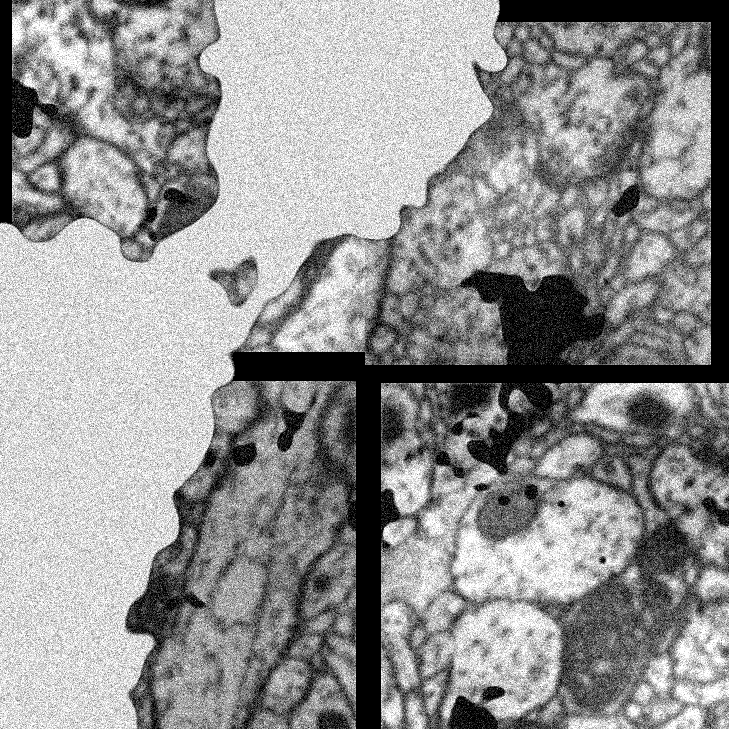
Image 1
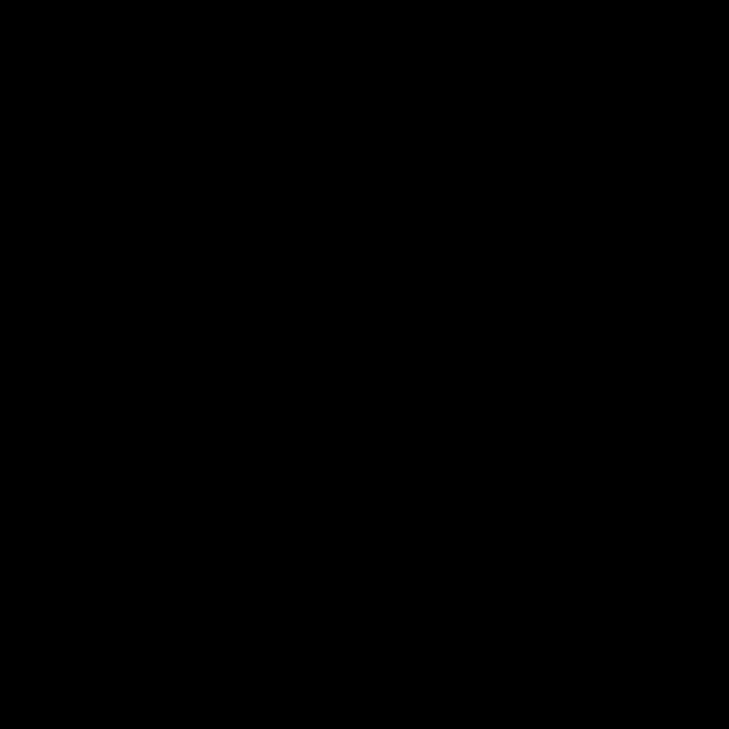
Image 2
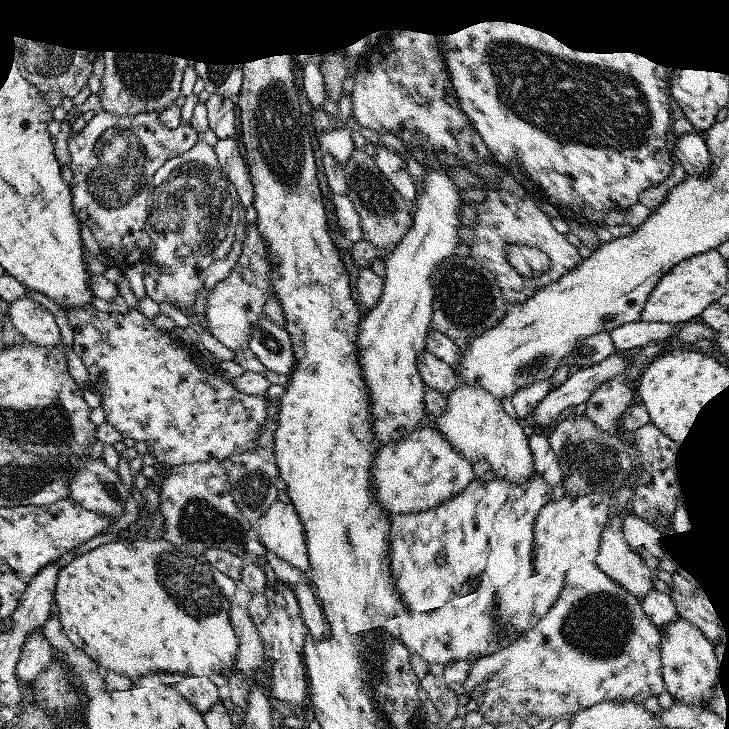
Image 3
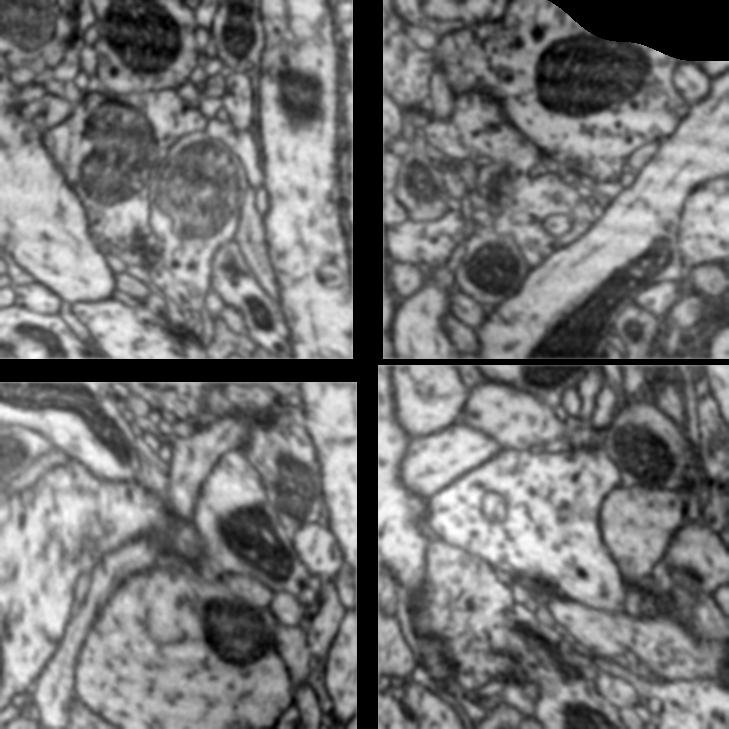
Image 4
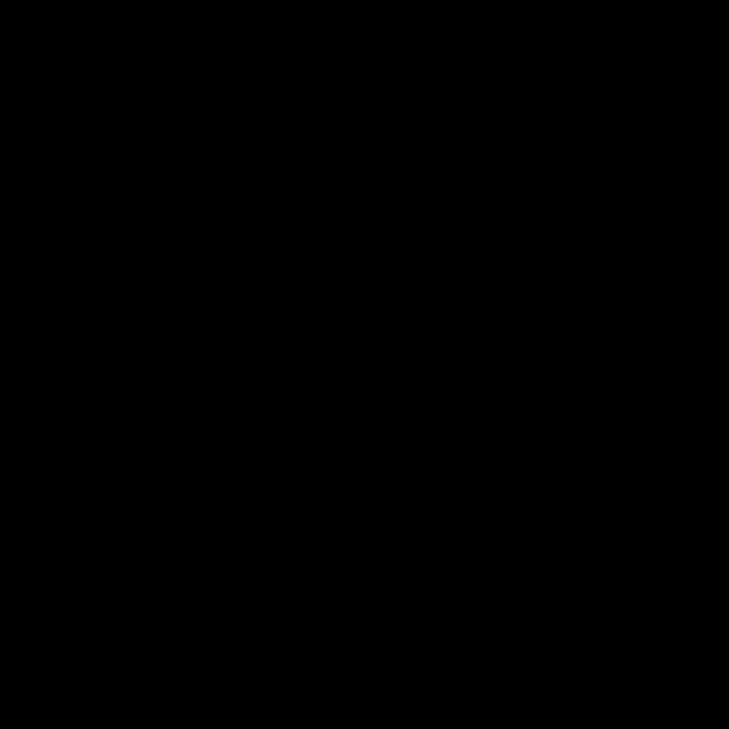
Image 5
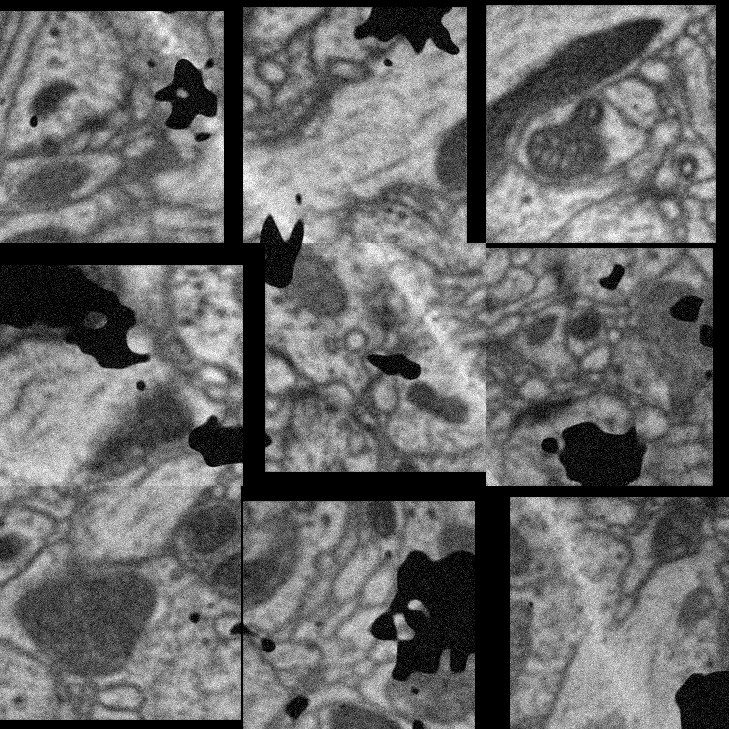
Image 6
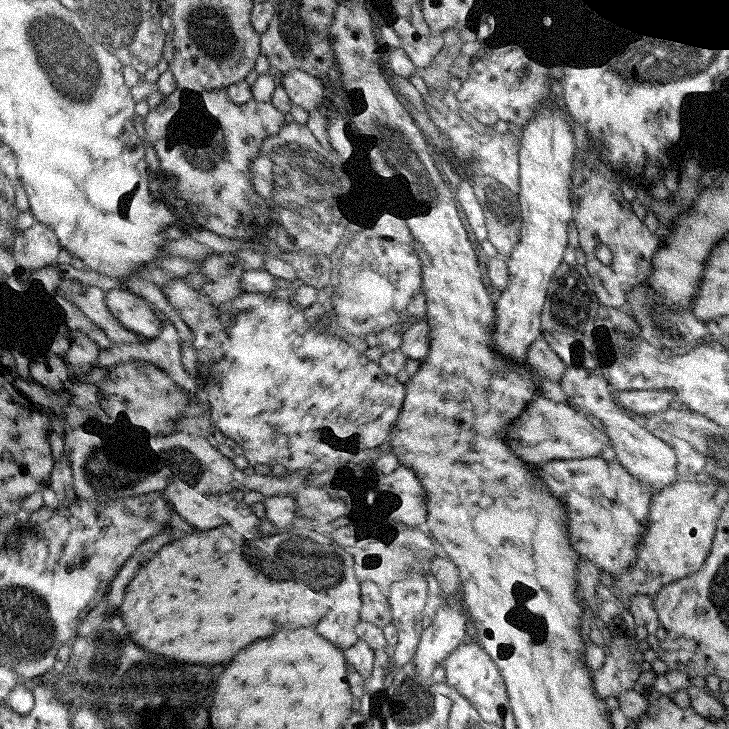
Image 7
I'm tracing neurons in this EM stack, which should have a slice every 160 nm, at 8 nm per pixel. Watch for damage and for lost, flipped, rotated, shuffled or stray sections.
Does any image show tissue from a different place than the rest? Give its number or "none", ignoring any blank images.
6

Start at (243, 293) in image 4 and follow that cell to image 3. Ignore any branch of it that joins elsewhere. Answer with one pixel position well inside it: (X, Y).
(270, 345)

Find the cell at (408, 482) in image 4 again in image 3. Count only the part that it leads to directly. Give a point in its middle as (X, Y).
(424, 470)

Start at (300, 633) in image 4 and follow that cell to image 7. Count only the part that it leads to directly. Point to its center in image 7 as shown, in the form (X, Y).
(375, 610)

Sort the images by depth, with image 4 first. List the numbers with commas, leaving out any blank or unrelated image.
4, 3, 7, 1

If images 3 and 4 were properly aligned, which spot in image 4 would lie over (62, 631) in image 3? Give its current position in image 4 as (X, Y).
(82, 703)

